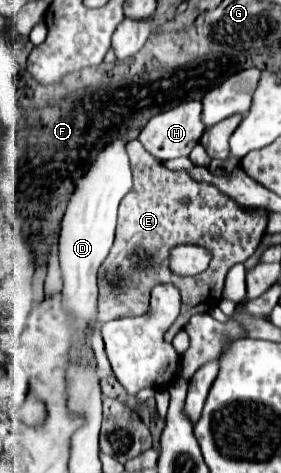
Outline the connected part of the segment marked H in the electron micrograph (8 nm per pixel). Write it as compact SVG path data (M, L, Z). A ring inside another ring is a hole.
M185 101L157 117L153 117L145 129L139 135L139 141L143 143L143 147L159 157L161 161L169 161L175 157L187 157L191 153L191 149L199 143L201 135L203 135L205 127L201 125L201 103L199 101Z

